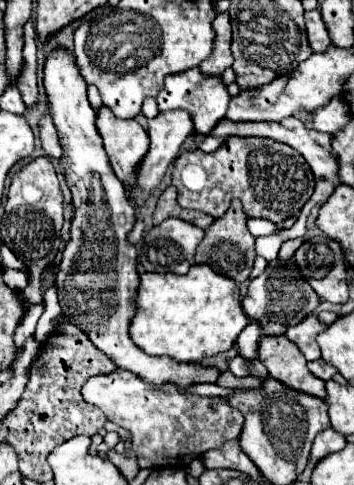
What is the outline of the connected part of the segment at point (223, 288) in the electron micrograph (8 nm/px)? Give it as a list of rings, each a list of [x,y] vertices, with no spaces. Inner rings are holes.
[[[193,265],[185,275],[141,275],[129,333],[133,343],[147,355],[167,355],[175,361],[191,363],[231,349],[245,325],[247,317],[241,311],[237,283],[213,273],[207,265]]]

